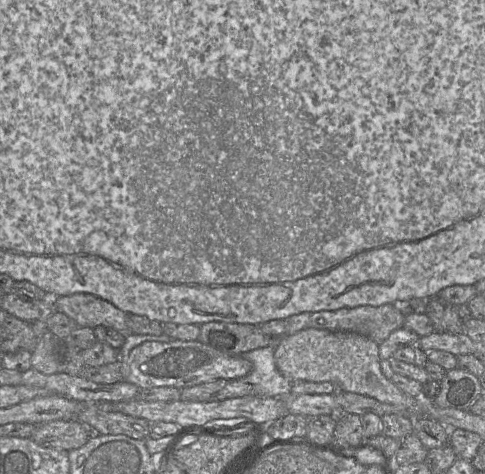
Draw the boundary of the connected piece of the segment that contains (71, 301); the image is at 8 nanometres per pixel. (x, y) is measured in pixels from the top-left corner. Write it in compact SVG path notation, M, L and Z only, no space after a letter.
M88 293L50 298L55 311L71 318L77 327L111 327L121 333L129 333L127 313L108 301Z

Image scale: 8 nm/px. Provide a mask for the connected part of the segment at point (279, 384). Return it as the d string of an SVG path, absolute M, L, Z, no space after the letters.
M274 342L241 356L252 364L250 373L244 379L252 385L254 395L279 398L290 394L293 381L281 374L276 367Z

